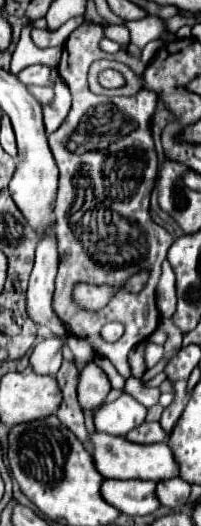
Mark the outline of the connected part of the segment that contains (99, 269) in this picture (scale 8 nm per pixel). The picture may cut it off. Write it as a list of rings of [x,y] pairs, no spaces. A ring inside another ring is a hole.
[[[83,23],[69,35],[59,61],[59,75],[73,95],[73,107],[63,125],[49,135],[49,147],[61,173],[59,193],[55,201],[59,271],[55,281],[53,307],[57,309],[61,321],[71,327],[71,333],[75,337],[87,339],[95,353],[107,357],[119,375],[127,379],[131,377],[127,353],[159,327],[155,285],[173,237],[149,215],[149,197],[155,187],[157,173],[157,153],[149,125],[151,115],[157,107],[157,95],[151,91],[139,91],[137,95],[114,99],[93,95],[87,87],[87,71],[95,59],[119,59],[129,65],[139,77],[146,68],[141,59],[127,53],[127,47],[121,47],[111,55],[103,53],[99,49],[101,39],[103,27]],[[79,193],[81,209],[75,209],[73,203]],[[141,269],[149,271],[149,279],[143,291],[123,291],[123,283]],[[75,283],[109,285],[117,291],[103,309],[85,311],[73,301]],[[109,321],[121,321],[125,325],[125,333],[117,343],[105,343],[99,335],[101,327]]]

